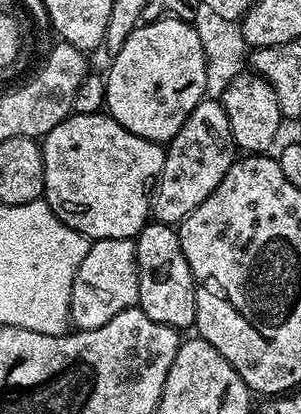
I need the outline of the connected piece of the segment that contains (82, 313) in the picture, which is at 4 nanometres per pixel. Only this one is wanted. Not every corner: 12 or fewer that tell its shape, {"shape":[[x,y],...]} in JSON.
{"shape":[[98,238],[75,272],[78,330],[134,309],[136,241]]}

